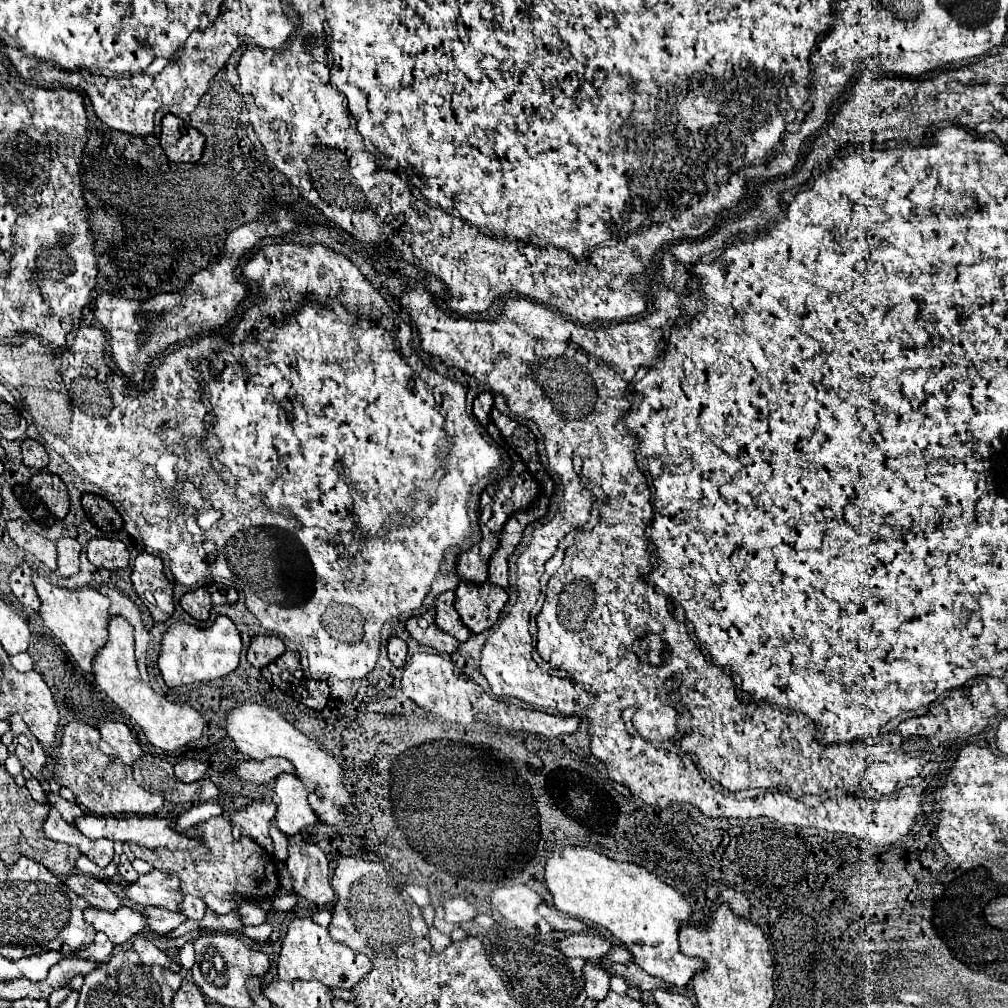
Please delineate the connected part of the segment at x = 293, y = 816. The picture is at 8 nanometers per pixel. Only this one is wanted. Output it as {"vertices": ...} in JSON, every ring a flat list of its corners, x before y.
{"vertices":[[281,773,275,779,275,797,277,797,277,827,285,835,295,835,305,827,317,823,317,815,307,803,307,789,297,775]]}

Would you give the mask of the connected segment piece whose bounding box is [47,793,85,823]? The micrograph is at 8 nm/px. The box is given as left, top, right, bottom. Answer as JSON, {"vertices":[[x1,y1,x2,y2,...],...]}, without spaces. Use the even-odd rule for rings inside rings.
{"vertices":[[49,793,49,795,47,795,47,799,49,799,49,805,53,805,53,807,63,815,63,819,65,819,67,823,73,823,77,817,85,815,85,811,79,807,79,803,67,801,67,799,63,799,61,795]]}

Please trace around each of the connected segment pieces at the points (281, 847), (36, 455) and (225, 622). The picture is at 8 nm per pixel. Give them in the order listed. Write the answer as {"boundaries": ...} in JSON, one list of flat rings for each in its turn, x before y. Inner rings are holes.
{"boundaries":[[[271,823,271,837,273,837,273,843,275,843,275,857,285,861,287,859,287,837,275,827,275,823]],[[25,439,23,441,21,457,23,457,23,463,27,467,31,467,31,469,45,469,47,463,49,463,45,447,39,441,35,441,35,439]],[[219,615,211,627,195,627,187,623,175,623,163,637,163,653,159,657,159,669,169,687,211,681,225,677,227,673,239,667,241,653,241,635,233,621,225,615]]]}

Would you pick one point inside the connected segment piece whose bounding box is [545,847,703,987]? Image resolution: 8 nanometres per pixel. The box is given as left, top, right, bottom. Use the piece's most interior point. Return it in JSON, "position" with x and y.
{"position":[636,906]}

